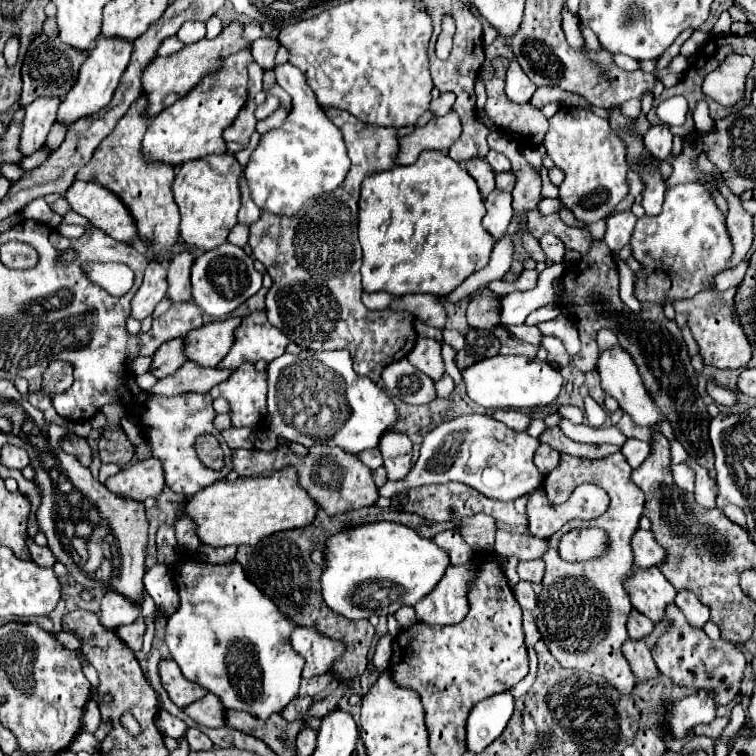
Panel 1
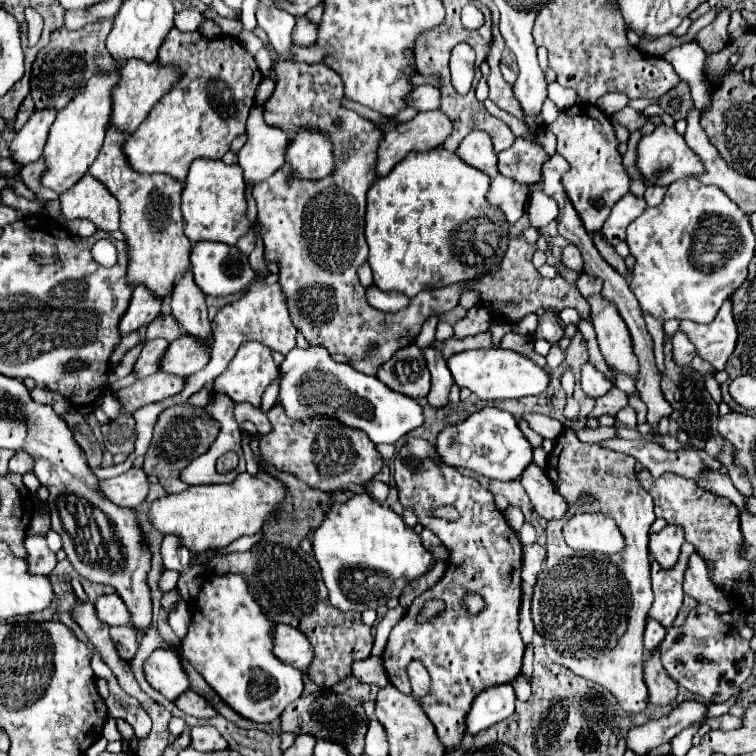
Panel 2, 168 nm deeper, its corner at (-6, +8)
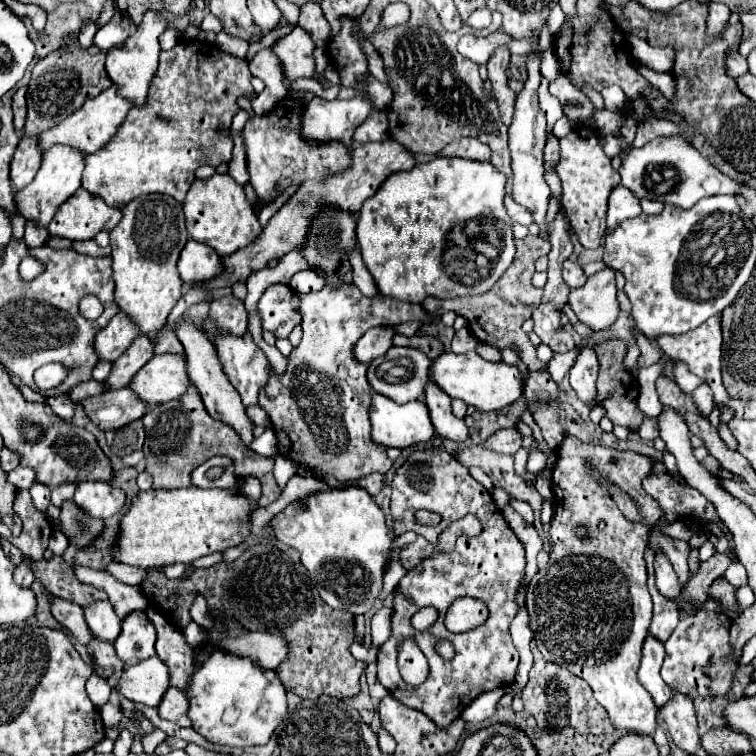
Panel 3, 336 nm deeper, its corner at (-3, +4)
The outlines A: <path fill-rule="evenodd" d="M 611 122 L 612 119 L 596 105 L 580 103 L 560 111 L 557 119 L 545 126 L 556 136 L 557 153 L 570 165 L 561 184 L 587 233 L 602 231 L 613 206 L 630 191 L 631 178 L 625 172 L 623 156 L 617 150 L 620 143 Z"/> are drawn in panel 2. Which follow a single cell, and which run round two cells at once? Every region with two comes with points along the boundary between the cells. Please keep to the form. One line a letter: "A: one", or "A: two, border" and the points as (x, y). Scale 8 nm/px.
A: one

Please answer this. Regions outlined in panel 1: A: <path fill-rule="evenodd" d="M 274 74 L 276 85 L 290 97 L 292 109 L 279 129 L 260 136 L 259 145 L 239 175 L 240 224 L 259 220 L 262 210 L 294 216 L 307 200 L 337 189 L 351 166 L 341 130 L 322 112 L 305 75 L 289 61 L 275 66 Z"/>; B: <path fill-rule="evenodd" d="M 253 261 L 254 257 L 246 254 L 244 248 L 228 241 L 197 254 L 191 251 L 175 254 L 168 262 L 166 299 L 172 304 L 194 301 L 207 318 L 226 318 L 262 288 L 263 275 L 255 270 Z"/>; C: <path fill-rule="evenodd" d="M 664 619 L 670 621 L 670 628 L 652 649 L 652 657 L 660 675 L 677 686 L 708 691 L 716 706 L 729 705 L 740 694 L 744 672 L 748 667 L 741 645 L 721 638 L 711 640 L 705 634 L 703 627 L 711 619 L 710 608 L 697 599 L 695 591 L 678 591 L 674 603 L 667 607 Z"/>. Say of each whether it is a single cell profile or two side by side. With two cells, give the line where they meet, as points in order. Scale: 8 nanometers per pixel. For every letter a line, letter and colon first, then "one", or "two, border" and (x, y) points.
A: two, border (242, 173), (245, 176), (252, 201), (261, 210)
B: two, border (195, 254), (189, 268), (192, 300)
C: two, border (675, 603), (676, 607), (690, 623), (702, 629)

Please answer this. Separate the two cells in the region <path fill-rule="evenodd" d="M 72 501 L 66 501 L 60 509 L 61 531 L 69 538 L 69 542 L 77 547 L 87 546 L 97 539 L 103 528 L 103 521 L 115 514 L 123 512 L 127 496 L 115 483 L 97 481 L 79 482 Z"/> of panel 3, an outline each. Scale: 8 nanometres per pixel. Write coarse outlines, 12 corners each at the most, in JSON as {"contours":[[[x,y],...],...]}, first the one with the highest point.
{"contours":[[[79,482],[72,501],[95,519],[123,512],[115,483]],[[66,501],[61,531],[77,547],[97,539],[103,520]]]}

